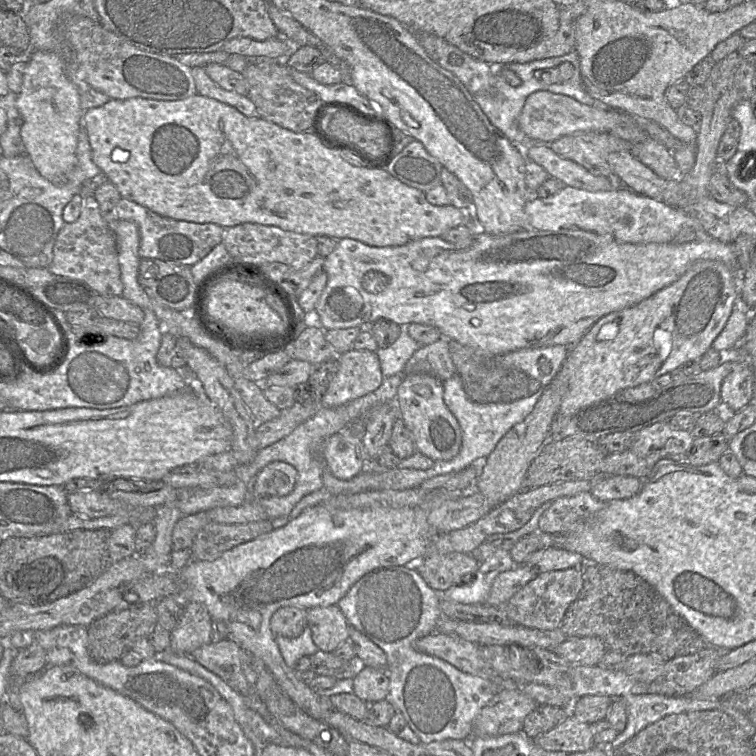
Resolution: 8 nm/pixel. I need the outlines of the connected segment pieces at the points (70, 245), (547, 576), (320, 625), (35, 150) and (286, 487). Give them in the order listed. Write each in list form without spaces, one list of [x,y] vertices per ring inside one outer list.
[[[84,194],[78,219],[65,223],[58,232],[53,247],[53,259],[47,269],[54,275],[81,281],[101,296],[122,296],[123,283],[116,238],[93,195]]]
[[[583,567],[539,573],[505,604],[510,624],[542,631],[558,630],[568,608],[580,594],[583,583]]]
[[[337,604],[308,609],[307,625],[315,645],[321,651],[333,652],[349,640],[350,626]]]
[[[31,51],[16,107],[22,119],[20,134],[24,154],[44,178],[55,185],[64,185],[77,164],[81,106],[78,89],[67,76],[66,64],[59,54]]]
[[[274,461],[261,469],[253,478],[250,497],[281,497],[295,487],[297,470],[289,463]]]

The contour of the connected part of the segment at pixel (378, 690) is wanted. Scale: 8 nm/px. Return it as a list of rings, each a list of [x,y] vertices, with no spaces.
[[[364,666],[353,678],[353,693],[369,704],[387,698],[389,685],[386,669]]]

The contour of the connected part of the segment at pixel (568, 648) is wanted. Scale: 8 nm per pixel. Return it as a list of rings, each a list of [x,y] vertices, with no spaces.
[[[594,636],[567,638],[555,649],[555,653],[569,662],[596,666],[599,664],[604,654],[608,651],[604,642]]]

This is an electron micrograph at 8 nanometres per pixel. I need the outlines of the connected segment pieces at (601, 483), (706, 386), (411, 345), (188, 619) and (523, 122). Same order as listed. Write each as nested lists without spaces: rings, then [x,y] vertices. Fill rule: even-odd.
[[[609,475],[598,480],[590,492],[596,499],[608,503],[635,496],[643,484],[644,480],[633,476]]]
[[[725,362],[699,374],[687,376],[684,380],[673,380],[659,390],[652,398],[635,400],[618,392],[607,399],[588,406],[571,417],[557,416],[552,422],[551,439],[559,441],[571,436],[581,436],[599,442],[616,432],[638,432],[661,421],[668,421],[678,414],[701,415],[717,411],[721,404],[721,387],[724,379],[733,371],[738,362]]]
[[[407,325],[400,326],[401,332],[397,340],[391,346],[376,351],[384,378],[402,374],[408,360],[421,347],[409,335]]]
[[[199,602],[183,605],[182,615],[171,631],[169,650],[177,655],[189,655],[212,642],[213,619]]]
[[[549,91],[531,94],[518,117],[519,128],[534,144],[549,145],[557,139],[584,132],[610,133],[619,124],[627,121],[628,114],[609,109],[603,110],[583,104],[569,96]]]

